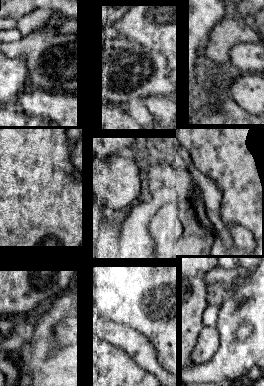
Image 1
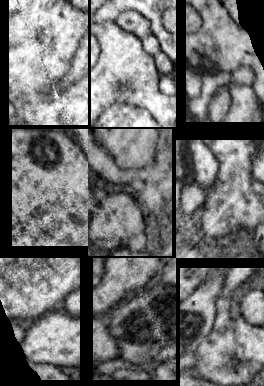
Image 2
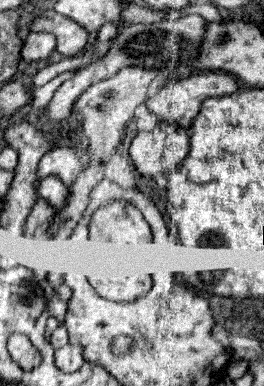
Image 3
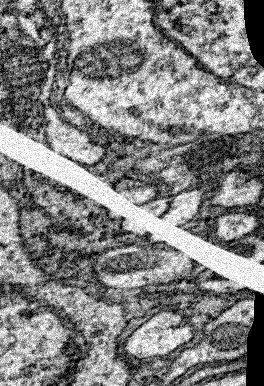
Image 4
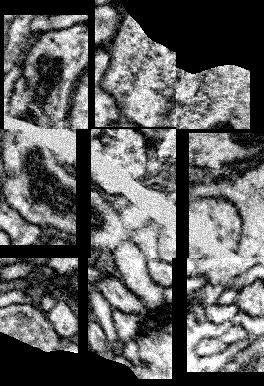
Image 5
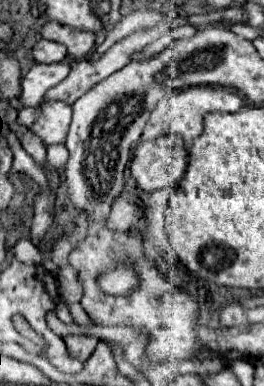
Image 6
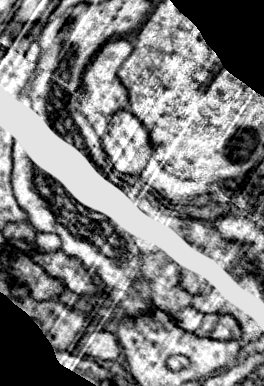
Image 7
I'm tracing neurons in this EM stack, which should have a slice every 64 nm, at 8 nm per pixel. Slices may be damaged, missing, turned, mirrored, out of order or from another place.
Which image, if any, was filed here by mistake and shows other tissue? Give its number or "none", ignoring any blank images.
4

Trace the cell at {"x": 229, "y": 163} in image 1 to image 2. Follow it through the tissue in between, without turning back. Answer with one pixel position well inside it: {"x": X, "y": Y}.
{"x": 236, "y": 201}

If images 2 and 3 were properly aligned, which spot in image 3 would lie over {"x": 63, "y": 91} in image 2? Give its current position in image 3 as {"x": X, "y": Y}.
{"x": 163, "y": 324}

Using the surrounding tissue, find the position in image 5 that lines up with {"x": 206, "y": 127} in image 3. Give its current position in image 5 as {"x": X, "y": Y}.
{"x": 129, "y": 102}

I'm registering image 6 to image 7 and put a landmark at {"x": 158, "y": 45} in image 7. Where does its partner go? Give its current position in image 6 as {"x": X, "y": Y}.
{"x": 253, "y": 129}

